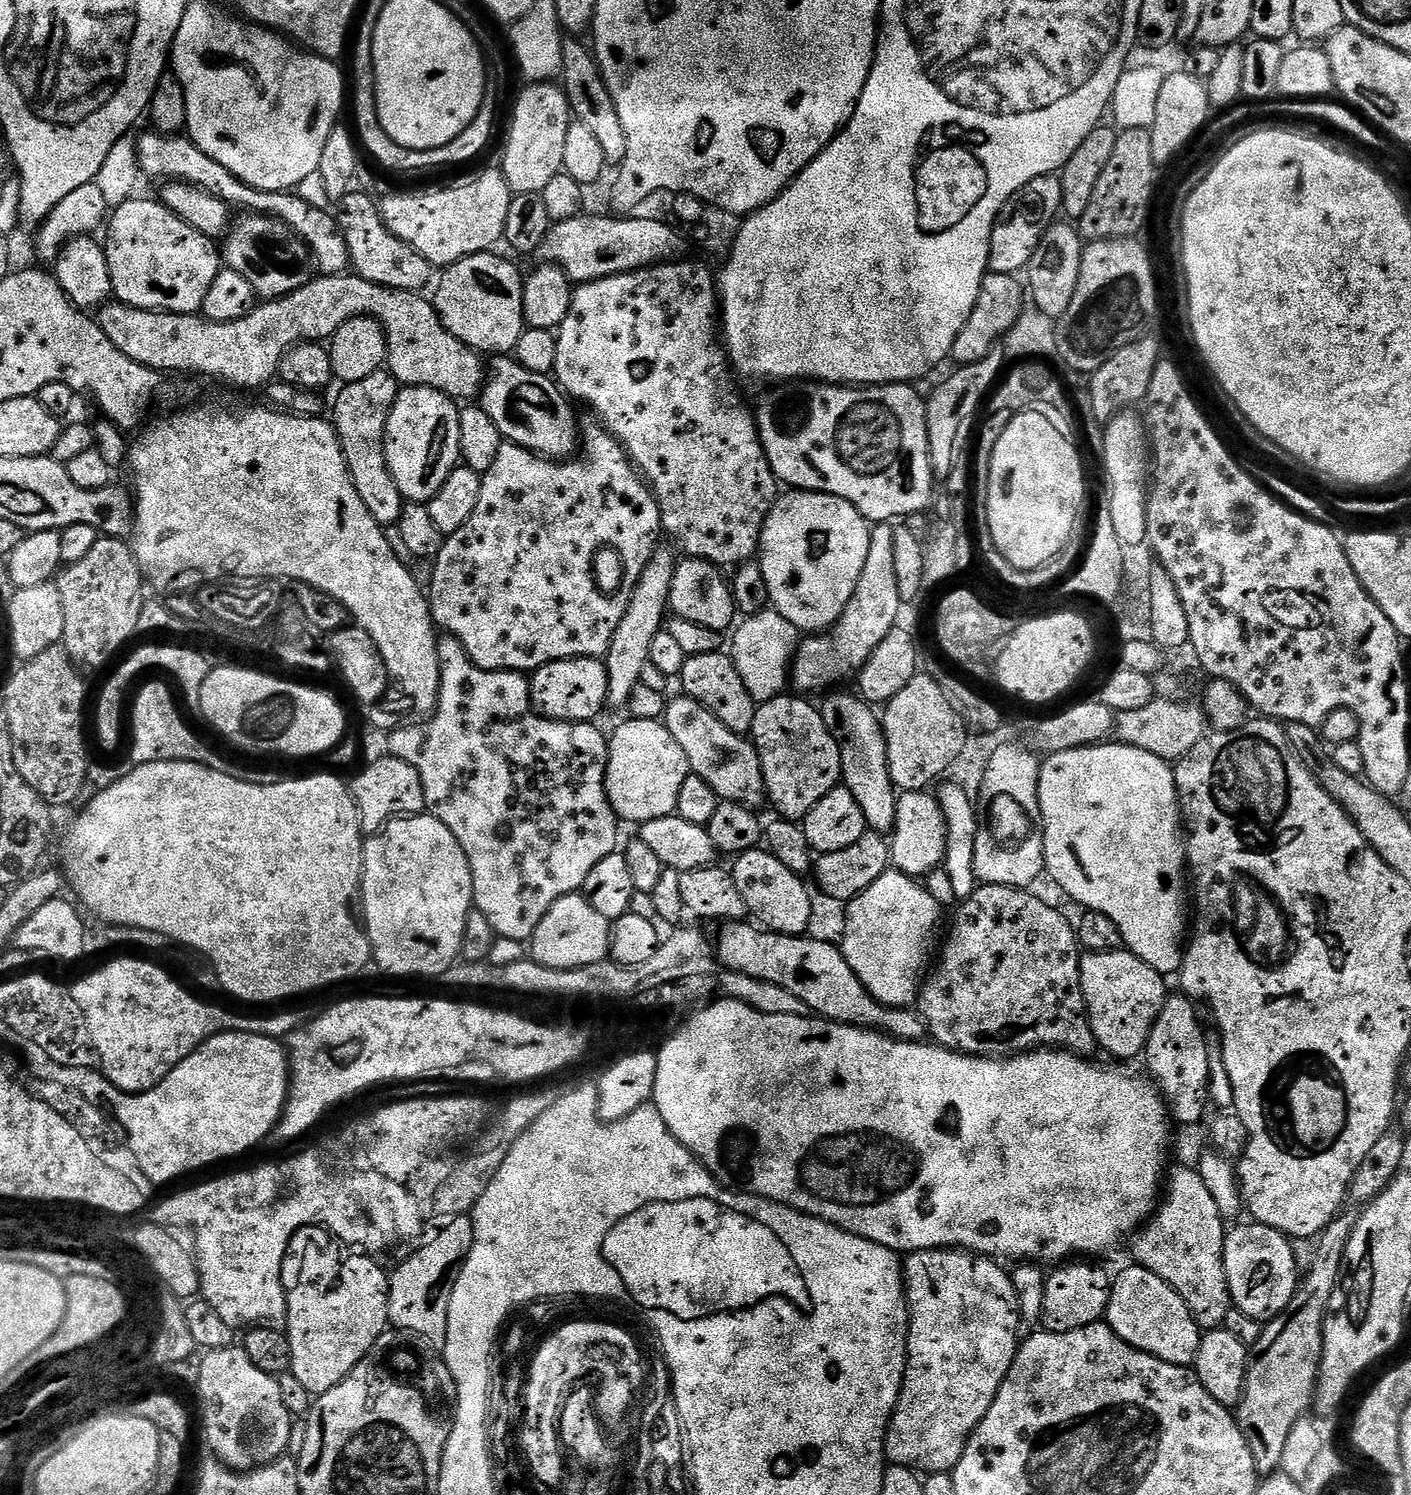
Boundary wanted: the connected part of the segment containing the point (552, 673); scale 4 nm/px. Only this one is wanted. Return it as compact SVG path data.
M587 656L550 662L530 676L532 706L548 720L592 722L608 703L608 671L599 659Z

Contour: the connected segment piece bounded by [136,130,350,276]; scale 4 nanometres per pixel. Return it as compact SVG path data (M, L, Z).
M148 130L136 142L136 162L144 176L159 182L179 182L192 184L203 192L227 204L229 209L244 208L245 213L258 216L270 216L282 221L296 237L308 248L308 254L315 271L321 276L343 276L350 268L350 254L346 250L346 238L340 233L340 222L335 215L331 216L328 208L315 208L310 202L287 192L267 192L251 188L241 182L230 170L214 162L198 146L188 139L187 135L162 136L155 130Z

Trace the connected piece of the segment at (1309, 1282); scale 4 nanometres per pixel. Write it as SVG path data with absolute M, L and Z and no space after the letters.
M1341 1211L1315 1237L1312 1265L1305 1276L1303 1273L1290 1306L1263 1325L1258 1342L1250 1348L1244 1398L1234 1415L1250 1446L1250 1454L1254 1454L1256 1471L1261 1474L1272 1474L1280 1468L1282 1452L1286 1450L1286 1438L1290 1438L1294 1422L1309 1415L1316 1399L1320 1363L1324 1357L1324 1318L1329 1313L1330 1298L1340 1282L1346 1246L1350 1246L1358 1219L1355 1211L1348 1211Z

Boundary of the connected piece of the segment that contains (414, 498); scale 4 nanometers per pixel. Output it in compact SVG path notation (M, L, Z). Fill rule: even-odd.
M401 387L386 422L384 457L405 501L427 504L461 463L457 401L433 388Z

